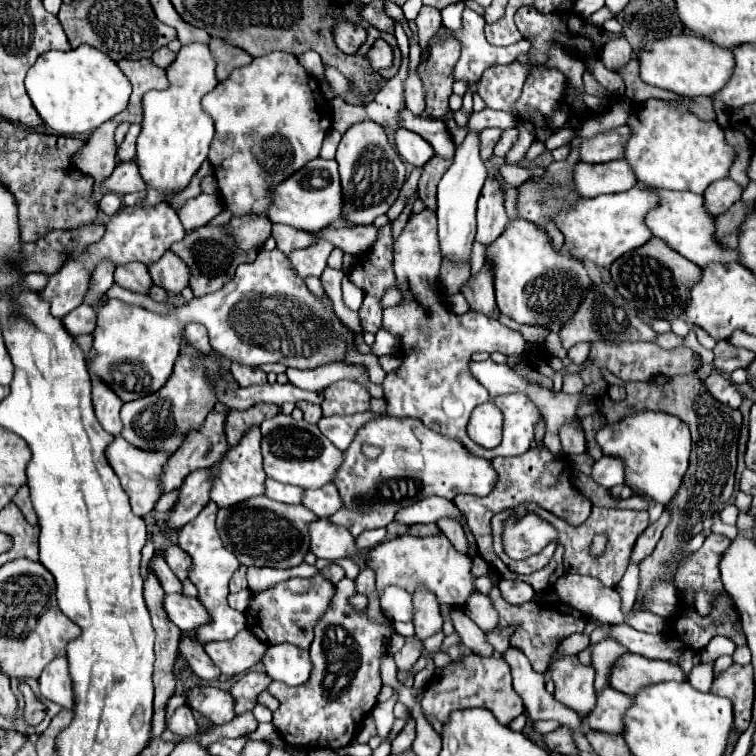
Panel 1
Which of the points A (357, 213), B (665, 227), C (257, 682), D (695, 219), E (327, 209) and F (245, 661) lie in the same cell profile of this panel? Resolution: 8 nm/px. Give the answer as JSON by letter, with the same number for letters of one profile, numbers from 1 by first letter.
{"A":1,"B":2,"C":3,"D":2,"E":4,"F":5}

